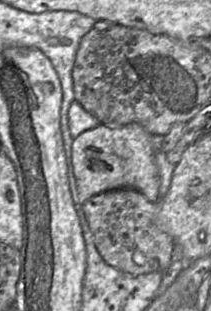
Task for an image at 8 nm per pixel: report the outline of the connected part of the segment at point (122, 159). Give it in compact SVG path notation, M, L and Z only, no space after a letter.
M133 122L118 127L99 123L74 138L71 163L79 205L94 195L117 189L135 189L150 202L158 202L160 179L152 136L142 125Z

